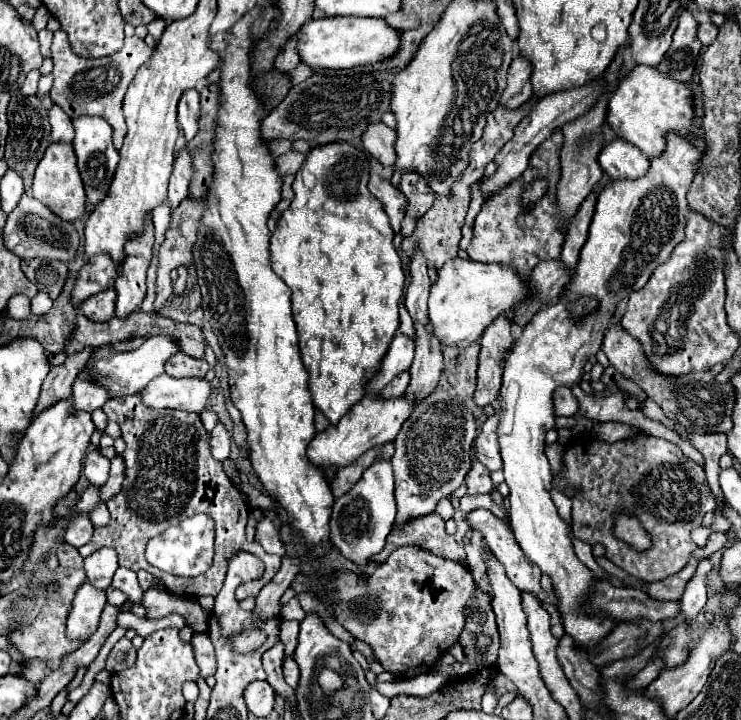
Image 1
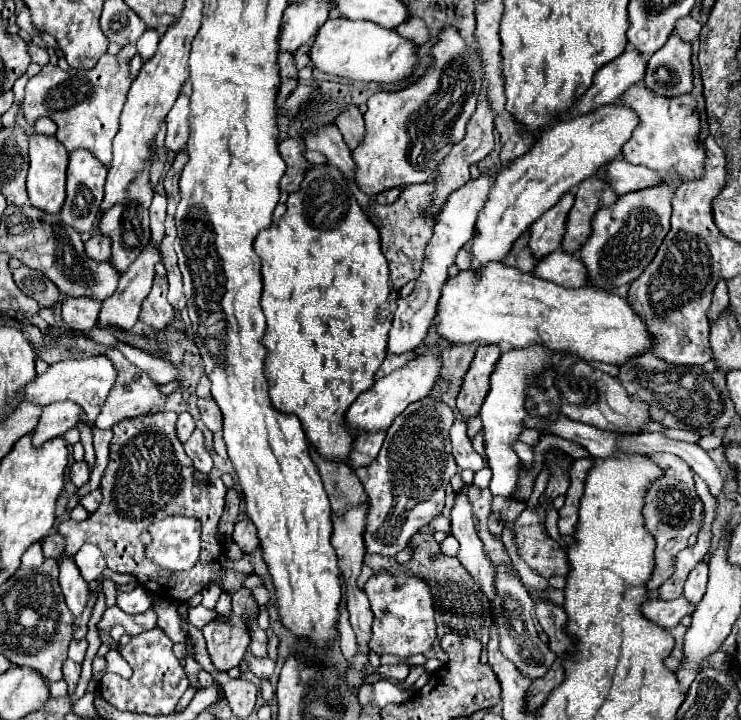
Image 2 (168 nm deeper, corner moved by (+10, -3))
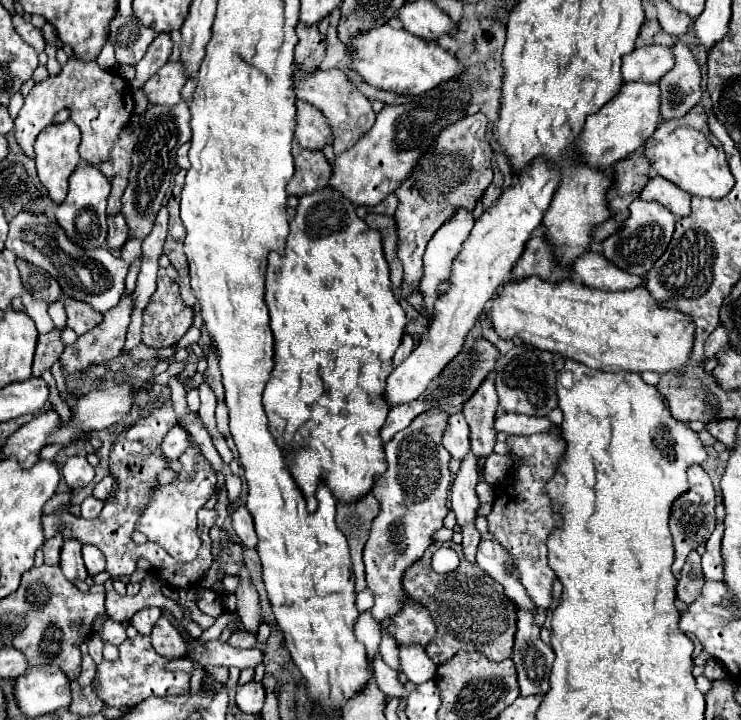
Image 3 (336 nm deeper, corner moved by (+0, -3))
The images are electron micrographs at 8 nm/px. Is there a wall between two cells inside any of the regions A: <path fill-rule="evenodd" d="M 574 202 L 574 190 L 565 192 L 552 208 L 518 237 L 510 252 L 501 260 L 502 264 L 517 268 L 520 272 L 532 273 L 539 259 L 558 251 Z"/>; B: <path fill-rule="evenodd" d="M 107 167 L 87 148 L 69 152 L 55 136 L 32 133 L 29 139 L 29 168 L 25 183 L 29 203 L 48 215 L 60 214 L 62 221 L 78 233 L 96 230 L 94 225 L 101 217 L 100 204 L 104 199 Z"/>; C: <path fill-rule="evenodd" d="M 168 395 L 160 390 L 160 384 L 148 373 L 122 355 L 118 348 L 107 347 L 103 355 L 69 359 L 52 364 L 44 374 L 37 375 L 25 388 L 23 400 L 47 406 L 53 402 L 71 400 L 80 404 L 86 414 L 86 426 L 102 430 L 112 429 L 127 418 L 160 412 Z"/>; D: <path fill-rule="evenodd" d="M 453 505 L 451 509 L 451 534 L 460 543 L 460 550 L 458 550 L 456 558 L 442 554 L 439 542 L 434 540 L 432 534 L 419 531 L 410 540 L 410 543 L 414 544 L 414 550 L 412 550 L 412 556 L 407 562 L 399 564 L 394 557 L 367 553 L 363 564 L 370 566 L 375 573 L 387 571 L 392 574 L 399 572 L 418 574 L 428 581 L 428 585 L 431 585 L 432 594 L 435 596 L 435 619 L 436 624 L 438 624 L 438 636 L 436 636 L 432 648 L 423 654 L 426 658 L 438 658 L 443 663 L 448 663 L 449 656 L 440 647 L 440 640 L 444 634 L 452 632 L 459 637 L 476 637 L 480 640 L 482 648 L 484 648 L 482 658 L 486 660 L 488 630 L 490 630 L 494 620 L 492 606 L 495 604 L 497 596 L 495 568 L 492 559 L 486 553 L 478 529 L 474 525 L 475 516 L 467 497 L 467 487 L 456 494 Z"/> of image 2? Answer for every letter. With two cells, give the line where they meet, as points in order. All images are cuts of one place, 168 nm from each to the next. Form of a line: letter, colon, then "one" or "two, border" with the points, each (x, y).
A: two, border (529, 230), (529, 248), (538, 259)
B: two, border (69, 152), (66, 166), (65, 199), (59, 211), (60, 213)
C: two, border (103, 355), (106, 355), (117, 367), (118, 377), (102, 404), (95, 421), (95, 426)
D: two, border (457, 556), (459, 563), (476, 582), (479, 590), (492, 605)

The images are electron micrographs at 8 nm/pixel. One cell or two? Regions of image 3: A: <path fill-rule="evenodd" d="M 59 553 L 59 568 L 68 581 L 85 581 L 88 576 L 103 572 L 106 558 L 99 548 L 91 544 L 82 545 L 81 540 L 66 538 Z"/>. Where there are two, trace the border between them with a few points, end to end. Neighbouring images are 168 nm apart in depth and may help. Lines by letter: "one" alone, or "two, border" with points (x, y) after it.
A: two, border (82, 545), (80, 548), (82, 563), (89, 575)

